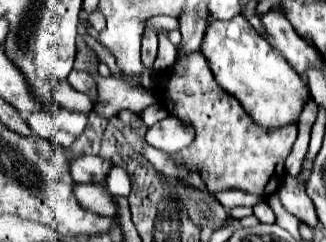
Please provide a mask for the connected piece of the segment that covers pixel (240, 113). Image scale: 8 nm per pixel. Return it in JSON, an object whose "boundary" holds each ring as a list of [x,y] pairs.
{"boundary":[[[200,53],[184,55],[168,75],[158,79],[158,91],[170,95],[174,115],[194,129],[194,141],[178,151],[178,155],[184,163],[198,167],[210,193],[240,189],[252,195],[270,197],[280,187],[284,179],[284,161],[298,137],[296,123],[276,129],[254,123],[238,99],[220,89]]]}

